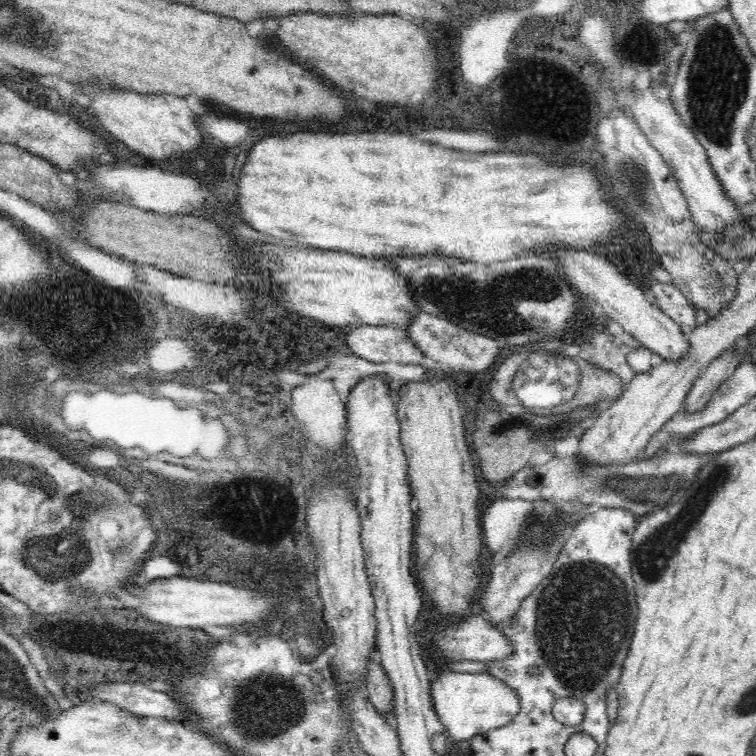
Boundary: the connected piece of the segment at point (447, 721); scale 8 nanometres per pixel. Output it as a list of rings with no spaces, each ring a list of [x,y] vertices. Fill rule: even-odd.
[[[446,671],[436,675],[431,682],[431,697],[440,722],[454,742],[462,745],[473,736],[507,725],[520,712],[516,692],[502,680],[485,672],[472,674]]]

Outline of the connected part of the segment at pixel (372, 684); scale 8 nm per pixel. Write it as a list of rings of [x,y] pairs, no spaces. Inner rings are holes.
[[[368,661],[366,665],[367,675],[365,676],[365,689],[367,690],[370,702],[375,706],[378,714],[390,716],[394,712],[395,692],[389,676],[381,664]]]

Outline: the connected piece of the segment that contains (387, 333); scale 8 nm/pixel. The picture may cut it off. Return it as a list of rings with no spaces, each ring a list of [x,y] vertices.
[[[358,325],[352,328],[354,330],[350,330],[346,336],[346,344],[364,360],[420,365],[425,356],[404,329],[392,329],[388,325]]]

